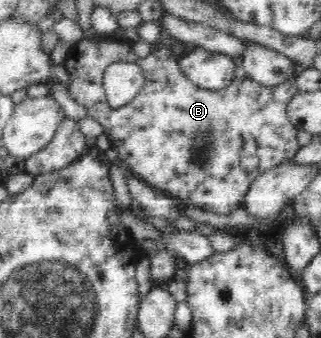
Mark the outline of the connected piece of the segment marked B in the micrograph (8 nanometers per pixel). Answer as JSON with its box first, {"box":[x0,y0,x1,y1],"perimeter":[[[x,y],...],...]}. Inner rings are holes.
{"box":[62,35,304,215],"perimeter":[[[99,35],[99,38],[95,40],[82,38],[69,48],[67,56],[62,64],[65,66],[69,75],[69,82],[62,85],[62,87],[66,88],[67,92],[72,96],[72,99],[76,100],[78,104],[86,108],[88,115],[92,116],[98,121],[98,123],[100,123],[100,125],[102,125],[104,128],[104,134],[110,138],[111,147],[116,150],[119,155],[118,163],[131,171],[133,175],[140,174],[142,180],[156,190],[165,192],[167,195],[179,198],[184,202],[186,198],[193,198],[193,203],[196,204],[196,207],[202,208],[203,210],[214,212],[219,215],[232,214],[241,207],[245,201],[245,195],[248,193],[249,187],[260,174],[263,174],[264,171],[269,170],[275,165],[291,160],[301,148],[298,144],[298,140],[296,140],[298,139],[298,129],[296,129],[294,124],[290,122],[290,118],[288,118],[287,114],[289,101],[299,92],[295,82],[295,77],[300,72],[303,72],[304,67],[300,64],[295,64],[294,75],[288,77],[286,81],[272,87],[266,87],[248,77],[244,77],[240,80],[235,77],[228,87],[223,87],[218,91],[212,91],[201,88],[194,82],[191,82],[185,74],[182,73],[176,55],[173,55],[167,47],[152,48],[152,51],[146,55],[146,57],[139,57],[134,50],[132,50],[132,41],[128,42],[128,40],[122,40],[122,38],[114,38],[113,35]],[[117,61],[128,61],[138,64],[143,71],[145,81],[139,94],[137,94],[129,103],[114,109],[108,104],[108,100],[106,100],[106,93],[102,87],[102,76],[104,71],[106,71],[106,67]]]}

